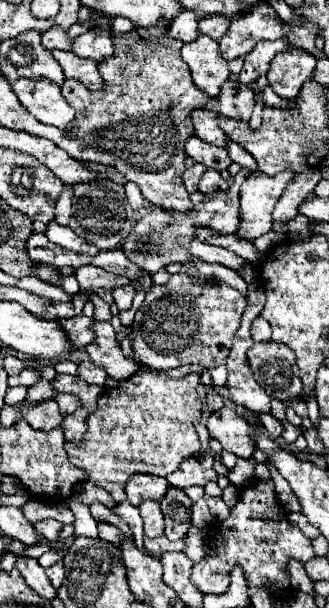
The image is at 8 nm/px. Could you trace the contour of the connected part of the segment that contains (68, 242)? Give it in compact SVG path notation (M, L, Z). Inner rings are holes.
M51 221L51 223L47 225L47 237L49 237L53 243L57 243L57 245L61 245L61 247L65 247L65 249L71 249L71 251L75 251L75 253L97 255L97 251L99 251L95 245L91 245L91 243L87 243L83 237L79 237L71 227L61 227L61 225L55 223L55 221Z

